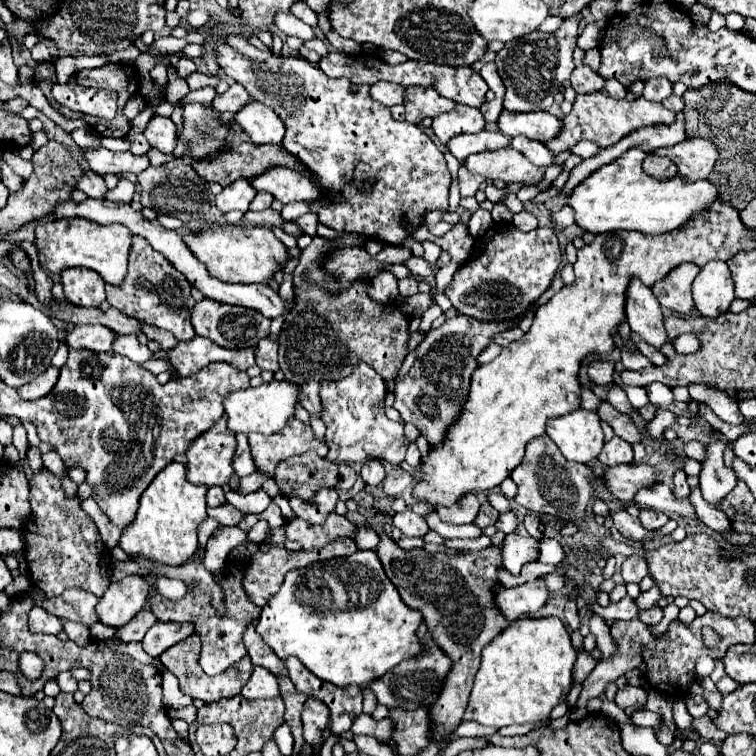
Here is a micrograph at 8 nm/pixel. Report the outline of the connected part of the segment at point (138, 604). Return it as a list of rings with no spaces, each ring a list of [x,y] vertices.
[[[138,575],[110,583],[108,591],[100,597],[96,605],[98,621],[108,627],[126,625],[146,605],[148,595],[150,595],[150,585],[144,577]]]

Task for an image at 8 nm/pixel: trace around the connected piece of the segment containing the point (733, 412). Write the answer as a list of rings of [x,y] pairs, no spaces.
[[[696,383],[688,385],[688,391],[694,401],[708,405],[722,421],[726,421],[730,425],[738,425],[744,421],[740,409],[738,409],[738,403],[734,399],[730,399],[730,395],[726,391],[718,391],[708,385],[696,385]]]

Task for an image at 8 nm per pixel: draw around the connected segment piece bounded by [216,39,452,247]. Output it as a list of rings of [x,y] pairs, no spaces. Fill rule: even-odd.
[[[218,39],[216,55],[220,69],[228,77],[242,83],[252,99],[272,107],[272,111],[276,111],[276,115],[282,119],[286,127],[282,147],[290,151],[312,173],[316,187],[322,189],[318,199],[308,201],[310,213],[314,213],[322,225],[338,233],[362,233],[374,237],[384,245],[400,247],[404,239],[422,225],[426,213],[448,209],[448,187],[452,177],[446,167],[444,155],[420,125],[394,121],[390,109],[370,97],[370,85],[358,85],[356,93],[352,93],[352,83],[348,79],[330,79],[314,63],[302,57],[270,57],[266,61],[258,61],[238,53],[222,39]],[[368,179],[372,179],[374,183],[372,189],[366,191],[362,187]],[[322,199],[326,201],[326,205],[320,205]]]

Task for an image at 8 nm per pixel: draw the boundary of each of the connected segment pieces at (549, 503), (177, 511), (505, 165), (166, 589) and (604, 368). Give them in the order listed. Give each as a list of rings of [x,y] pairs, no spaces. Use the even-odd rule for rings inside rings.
[[[540,435],[526,445],[526,455],[522,463],[512,471],[510,479],[518,485],[518,493],[514,499],[518,505],[534,513],[556,513],[562,521],[582,523],[586,517],[584,513],[588,513],[594,501],[592,481],[596,477],[592,469],[582,463],[566,461],[548,435]]]
[[[170,463],[142,493],[134,521],[120,537],[120,547],[128,553],[128,557],[144,557],[162,565],[182,565],[196,553],[196,527],[206,519],[208,489],[188,483],[184,473],[186,467],[182,463]]]
[[[510,147],[500,151],[488,151],[480,155],[470,155],[464,165],[486,179],[500,179],[504,183],[522,183],[526,187],[534,185],[540,187],[540,191],[546,191],[548,187],[540,185],[544,179],[544,169],[528,163],[524,155],[518,151],[512,151]]]
[[[156,577],[156,588],[157,591],[167,599],[178,600],[181,599],[186,591],[187,587],[181,582],[172,582],[168,578]],[[181,587],[182,589],[179,589]]]
[[[592,361],[588,365],[588,375],[594,383],[600,383],[600,385],[610,383],[612,373],[614,373],[614,363],[612,361]]]

